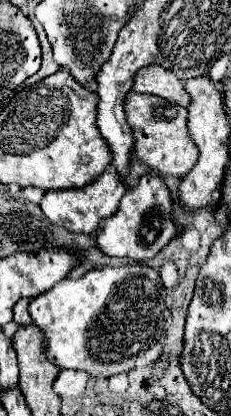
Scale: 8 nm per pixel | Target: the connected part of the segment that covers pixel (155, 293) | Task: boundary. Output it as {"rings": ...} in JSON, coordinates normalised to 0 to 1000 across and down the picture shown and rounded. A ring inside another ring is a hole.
{"rings":[[[446,639],[351,668],[281,668],[143,716],[126,755],[195,808],[195,856],[264,889],[359,889],[403,909],[593,885],[593,865],[714,798],[723,697],[654,639]]]}

